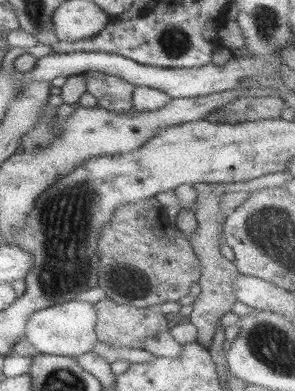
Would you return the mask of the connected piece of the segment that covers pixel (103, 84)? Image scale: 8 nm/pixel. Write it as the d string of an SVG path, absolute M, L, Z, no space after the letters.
M87 71L83 74L86 91L97 99L99 107L118 114L132 107L131 94L135 88L134 84L119 76L111 76L97 71Z

